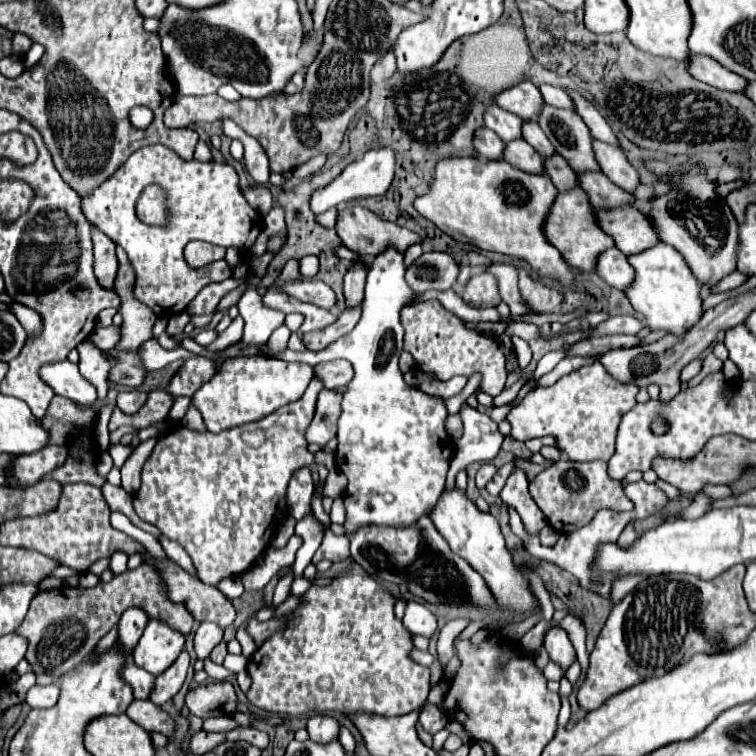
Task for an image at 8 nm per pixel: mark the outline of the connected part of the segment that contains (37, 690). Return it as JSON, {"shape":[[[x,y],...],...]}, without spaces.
{"shape":[[[56,683],[48,685],[48,687],[38,687],[34,685],[28,695],[26,695],[26,703],[30,707],[54,707],[60,695],[60,687]]]}

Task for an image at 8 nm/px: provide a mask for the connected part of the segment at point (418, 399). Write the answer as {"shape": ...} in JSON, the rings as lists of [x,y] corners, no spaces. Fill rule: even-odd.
{"shape":[[[386,247],[382,253],[374,257],[374,263],[368,269],[368,279],[366,279],[366,295],[362,303],[362,317],[358,325],[342,339],[330,344],[326,349],[321,351],[290,351],[284,349],[280,353],[274,353],[268,345],[246,345],[244,341],[232,345],[230,349],[222,351],[208,351],[202,345],[196,343],[192,349],[194,355],[202,355],[206,359],[236,359],[240,357],[250,357],[250,355],[264,355],[264,357],[276,357],[282,361],[300,361],[307,363],[312,367],[317,364],[328,362],[333,359],[348,359],[356,371],[354,379],[348,383],[348,391],[344,393],[342,399],[342,417],[338,421],[338,449],[336,449],[336,463],[338,469],[348,477],[348,489],[344,495],[344,505],[348,513],[346,521],[346,535],[350,535],[354,529],[370,523],[380,523],[380,525],[400,525],[400,523],[414,523],[420,515],[428,515],[430,509],[434,509],[438,497],[444,491],[446,485],[446,473],[448,473],[448,463],[452,457],[452,443],[448,439],[448,433],[444,429],[444,421],[448,417],[444,401],[440,397],[430,397],[422,393],[420,389],[410,389],[402,373],[398,369],[398,357],[402,353],[402,337],[404,329],[400,323],[400,309],[410,303],[418,301],[438,300],[450,313],[464,321],[490,321],[490,323],[504,323],[512,321],[510,317],[504,319],[496,313],[496,309],[474,309],[468,307],[452,289],[450,291],[430,290],[423,294],[417,295],[406,285],[404,281],[404,253],[396,251],[394,247]]]}

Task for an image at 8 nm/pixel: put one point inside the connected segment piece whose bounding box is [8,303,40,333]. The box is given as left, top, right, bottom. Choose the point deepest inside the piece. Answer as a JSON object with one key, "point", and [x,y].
{"point":[31,321]}

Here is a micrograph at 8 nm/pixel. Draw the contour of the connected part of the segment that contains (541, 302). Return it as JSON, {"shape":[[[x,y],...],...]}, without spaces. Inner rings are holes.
{"shape":[[[518,269],[518,277],[520,294],[536,313],[554,313],[560,307],[562,303],[560,291],[550,289],[540,281],[534,281],[526,269]]]}

